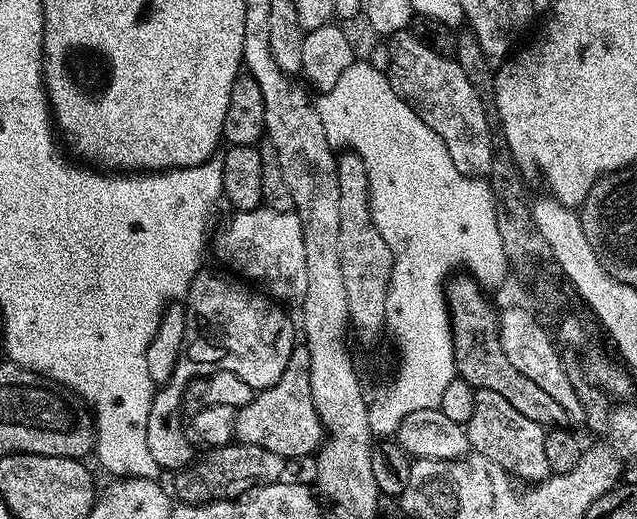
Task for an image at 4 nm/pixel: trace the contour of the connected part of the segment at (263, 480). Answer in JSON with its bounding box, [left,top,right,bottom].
[174,441,286,503]

